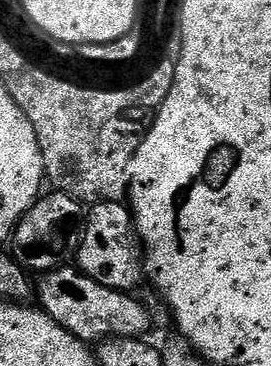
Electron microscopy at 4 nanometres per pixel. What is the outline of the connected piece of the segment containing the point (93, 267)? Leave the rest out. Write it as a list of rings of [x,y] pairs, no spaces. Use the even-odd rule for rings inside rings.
[[[114,199],[90,204],[74,262],[83,274],[97,281],[97,285],[105,285],[109,289],[131,293],[136,290],[134,287],[139,282],[144,282],[141,244],[135,234],[135,219],[126,202]]]

